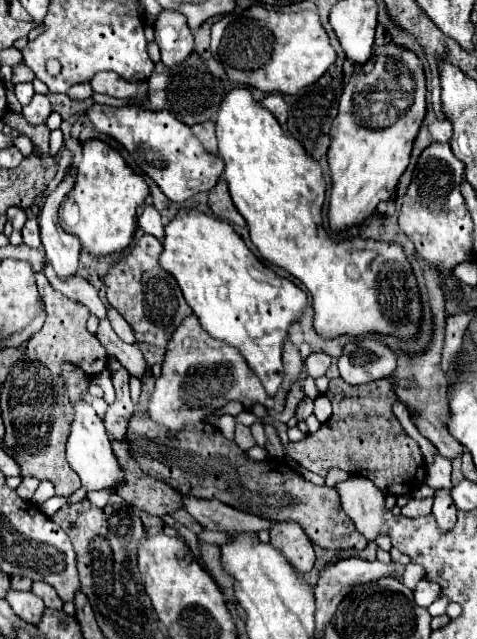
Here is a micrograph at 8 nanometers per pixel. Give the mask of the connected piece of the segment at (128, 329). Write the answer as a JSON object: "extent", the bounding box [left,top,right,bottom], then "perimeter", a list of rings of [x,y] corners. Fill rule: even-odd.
{"extent":[108,308,136,344],"perimeter":[[[108,308],[108,318],[110,318],[110,322],[112,322],[114,332],[116,332],[124,342],[128,342],[128,344],[134,344],[134,342],[136,342],[132,326],[130,326],[114,308]]]}

